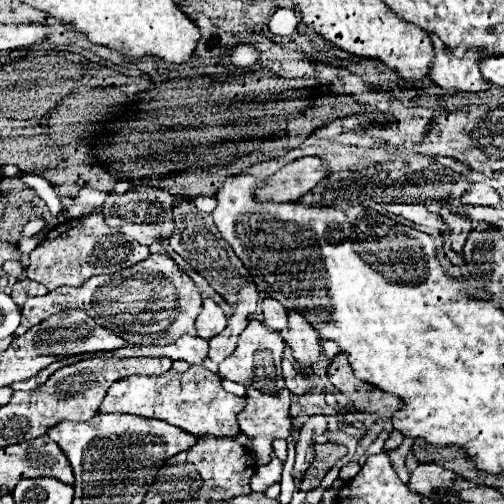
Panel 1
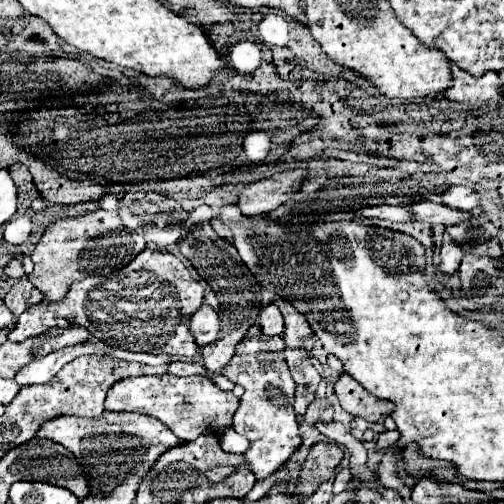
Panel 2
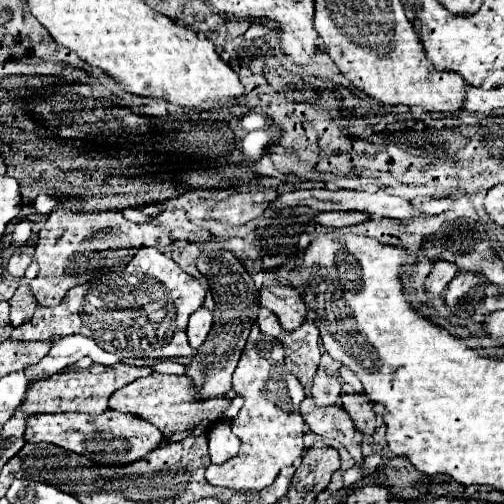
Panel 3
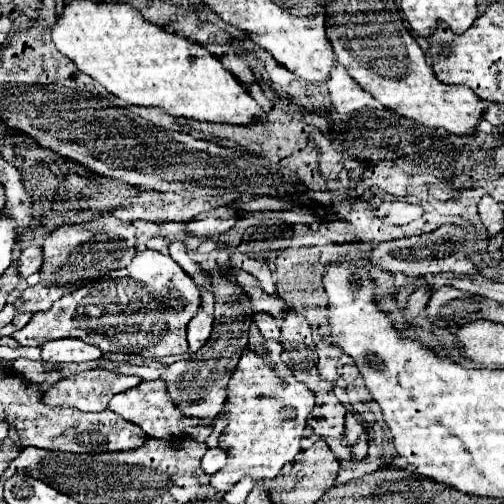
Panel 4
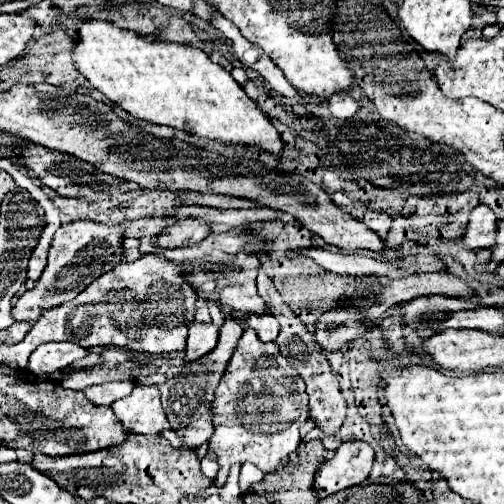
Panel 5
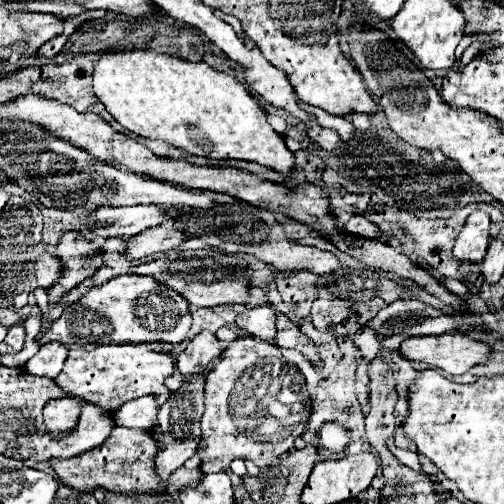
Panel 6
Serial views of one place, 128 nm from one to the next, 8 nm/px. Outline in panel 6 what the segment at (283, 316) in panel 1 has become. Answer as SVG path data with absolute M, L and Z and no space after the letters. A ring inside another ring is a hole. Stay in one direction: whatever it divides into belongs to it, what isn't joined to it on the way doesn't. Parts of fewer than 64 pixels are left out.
M258 306L236 316L236 326L250 336L272 342L276 336L276 312L270 306Z

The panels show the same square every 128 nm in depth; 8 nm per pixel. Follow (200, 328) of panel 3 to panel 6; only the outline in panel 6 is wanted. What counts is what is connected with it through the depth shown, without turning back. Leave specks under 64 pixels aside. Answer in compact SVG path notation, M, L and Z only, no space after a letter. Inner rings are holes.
M208 330L200 332L194 340L190 340L190 344L186 346L186 350L178 356L178 370L184 378L192 376L192 374L204 374L208 370L208 366L212 364L214 358L218 358L222 354L220 342L216 340L216 336Z

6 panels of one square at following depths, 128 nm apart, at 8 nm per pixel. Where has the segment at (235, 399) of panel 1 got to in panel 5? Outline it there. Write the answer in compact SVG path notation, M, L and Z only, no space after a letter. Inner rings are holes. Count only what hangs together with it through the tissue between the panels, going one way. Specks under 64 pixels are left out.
M158 386L134 388L132 394L116 400L112 410L126 432L160 434L164 428L170 428L168 418L160 406Z

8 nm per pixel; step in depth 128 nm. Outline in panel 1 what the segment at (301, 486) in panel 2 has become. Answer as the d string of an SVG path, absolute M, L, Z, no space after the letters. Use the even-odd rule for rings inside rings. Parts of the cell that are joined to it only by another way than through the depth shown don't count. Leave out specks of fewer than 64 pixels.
M330 442L315 444L314 449L315 460L306 474L308 476L316 474L316 478L324 478L324 474L347 454L347 448L344 445Z

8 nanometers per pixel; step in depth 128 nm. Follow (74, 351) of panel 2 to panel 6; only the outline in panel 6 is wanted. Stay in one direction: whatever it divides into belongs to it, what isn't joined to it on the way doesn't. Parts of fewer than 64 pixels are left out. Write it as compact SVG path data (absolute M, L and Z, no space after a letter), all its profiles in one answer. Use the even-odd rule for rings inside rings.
M60 342L42 344L40 350L26 362L26 372L46 378L56 378L64 366L66 352L68 352L66 346Z

